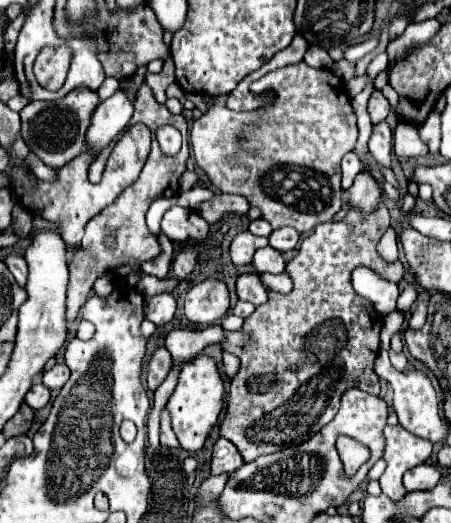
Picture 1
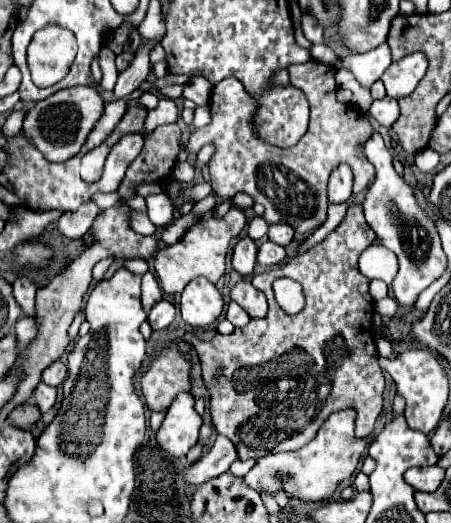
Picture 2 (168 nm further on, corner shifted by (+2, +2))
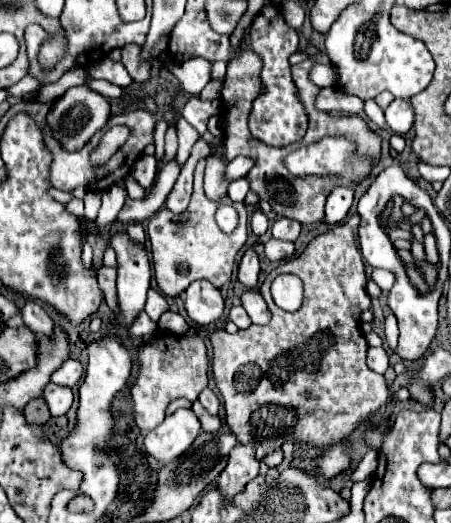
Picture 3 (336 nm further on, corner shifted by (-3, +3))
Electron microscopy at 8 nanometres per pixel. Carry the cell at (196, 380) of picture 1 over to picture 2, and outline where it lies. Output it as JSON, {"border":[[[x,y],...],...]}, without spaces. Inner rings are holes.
{"border":[[[177,394],[167,410],[161,428],[155,432],[157,444],[171,456],[179,458],[189,452],[197,442],[199,428],[203,424],[201,416],[193,408],[195,398],[191,394]]]}

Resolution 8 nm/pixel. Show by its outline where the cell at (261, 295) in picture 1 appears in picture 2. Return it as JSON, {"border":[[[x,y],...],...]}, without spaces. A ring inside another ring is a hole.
{"border":[[[241,280],[231,290],[231,300],[235,300],[251,318],[263,318],[267,314],[267,300],[249,280]]]}

